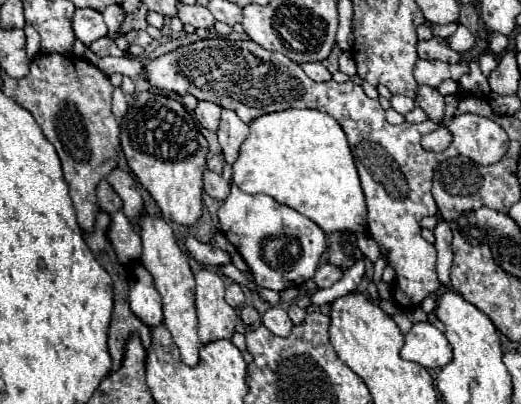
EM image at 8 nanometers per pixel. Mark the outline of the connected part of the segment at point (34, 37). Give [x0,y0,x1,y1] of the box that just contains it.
[23,25,39,61]

